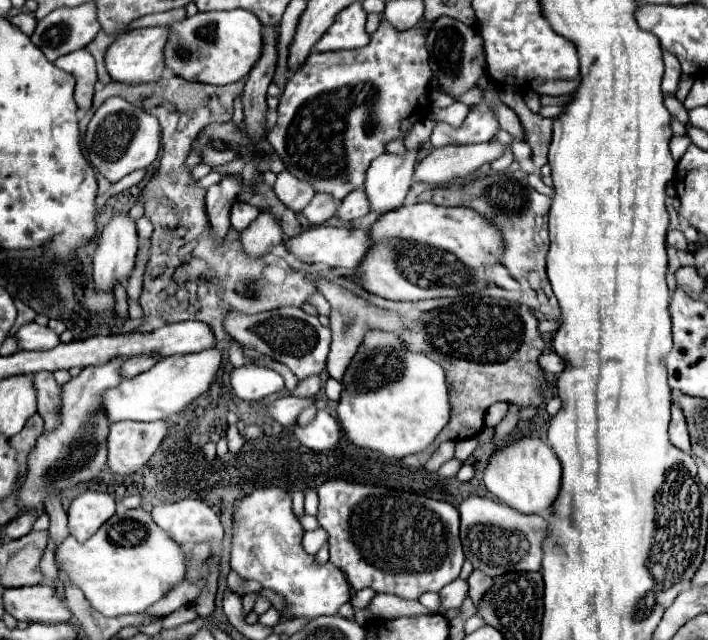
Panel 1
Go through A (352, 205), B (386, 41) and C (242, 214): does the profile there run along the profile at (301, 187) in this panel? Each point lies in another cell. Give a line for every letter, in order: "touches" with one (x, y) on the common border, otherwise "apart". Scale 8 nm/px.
A: apart
B: touches (301, 179)
C: apart

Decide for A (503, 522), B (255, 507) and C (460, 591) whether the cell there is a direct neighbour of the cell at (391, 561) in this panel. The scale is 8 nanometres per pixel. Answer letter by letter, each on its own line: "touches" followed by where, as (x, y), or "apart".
A: touches (459, 533)
B: touches (343, 574)
C: touches (449, 583)

